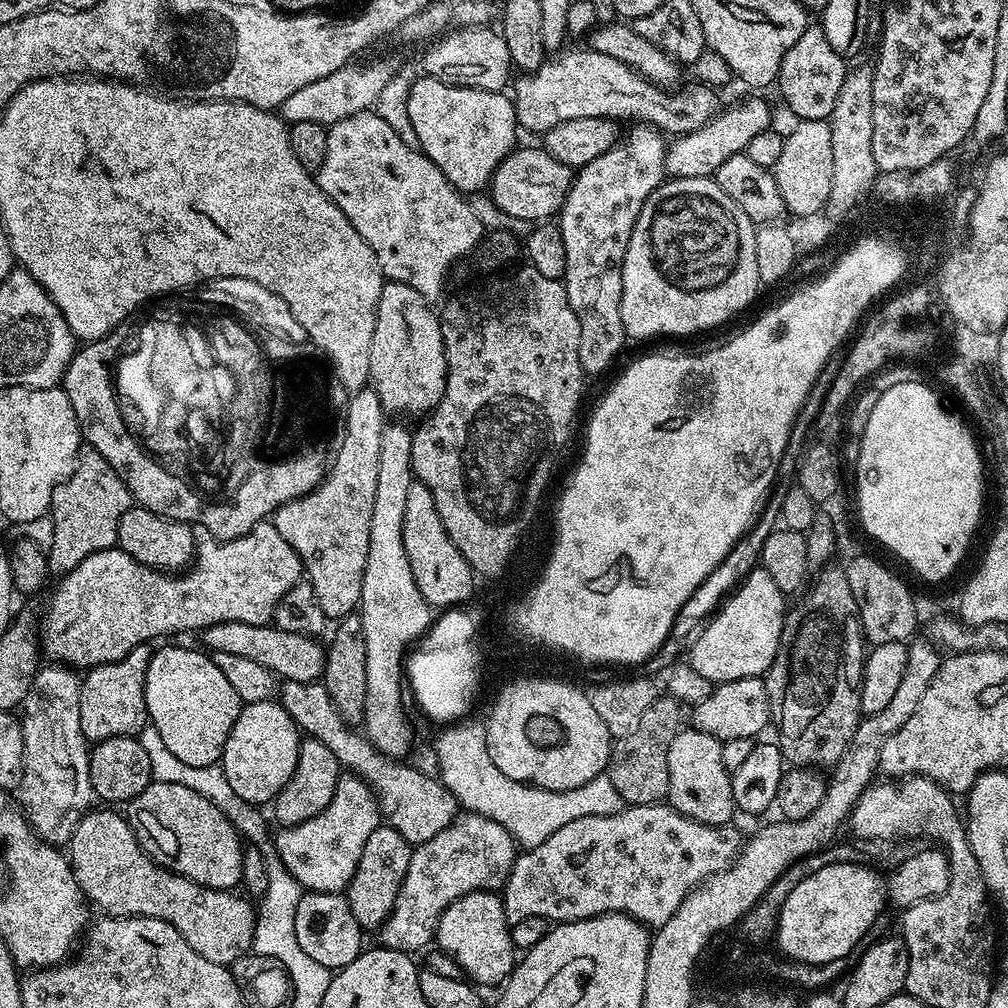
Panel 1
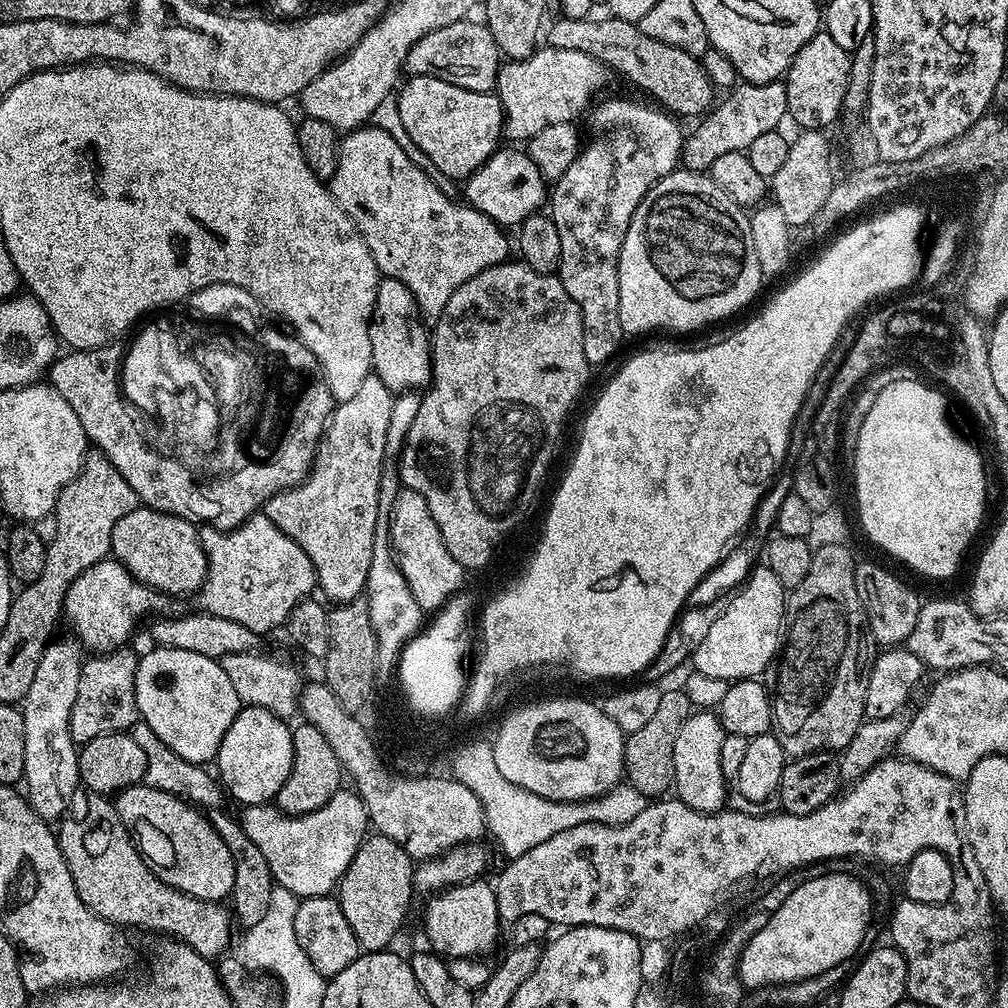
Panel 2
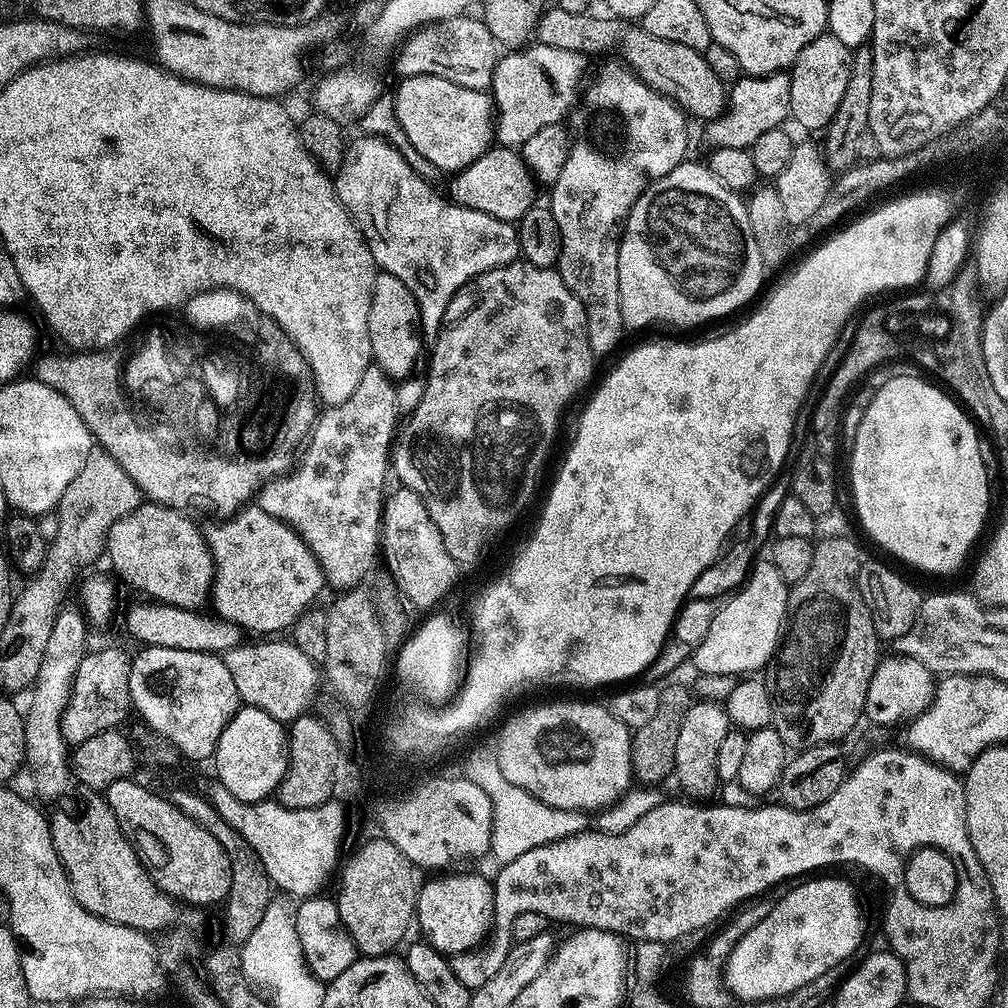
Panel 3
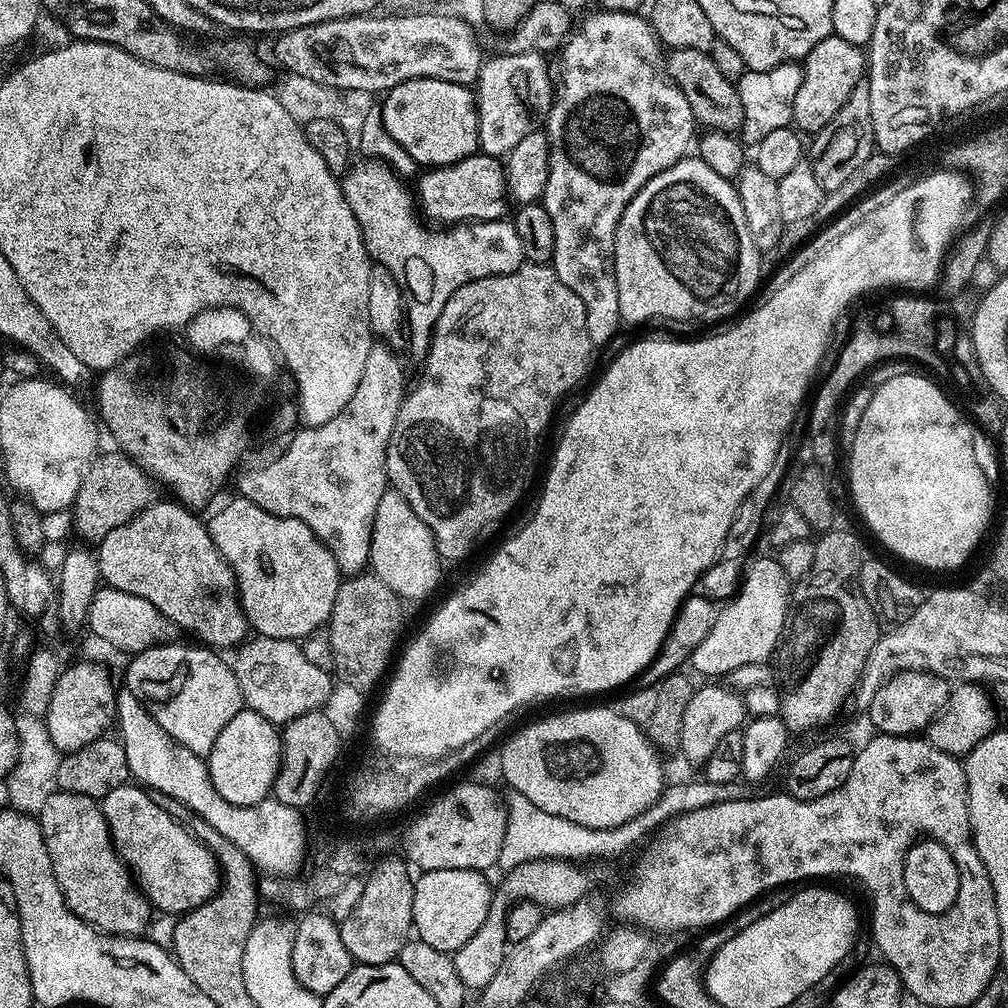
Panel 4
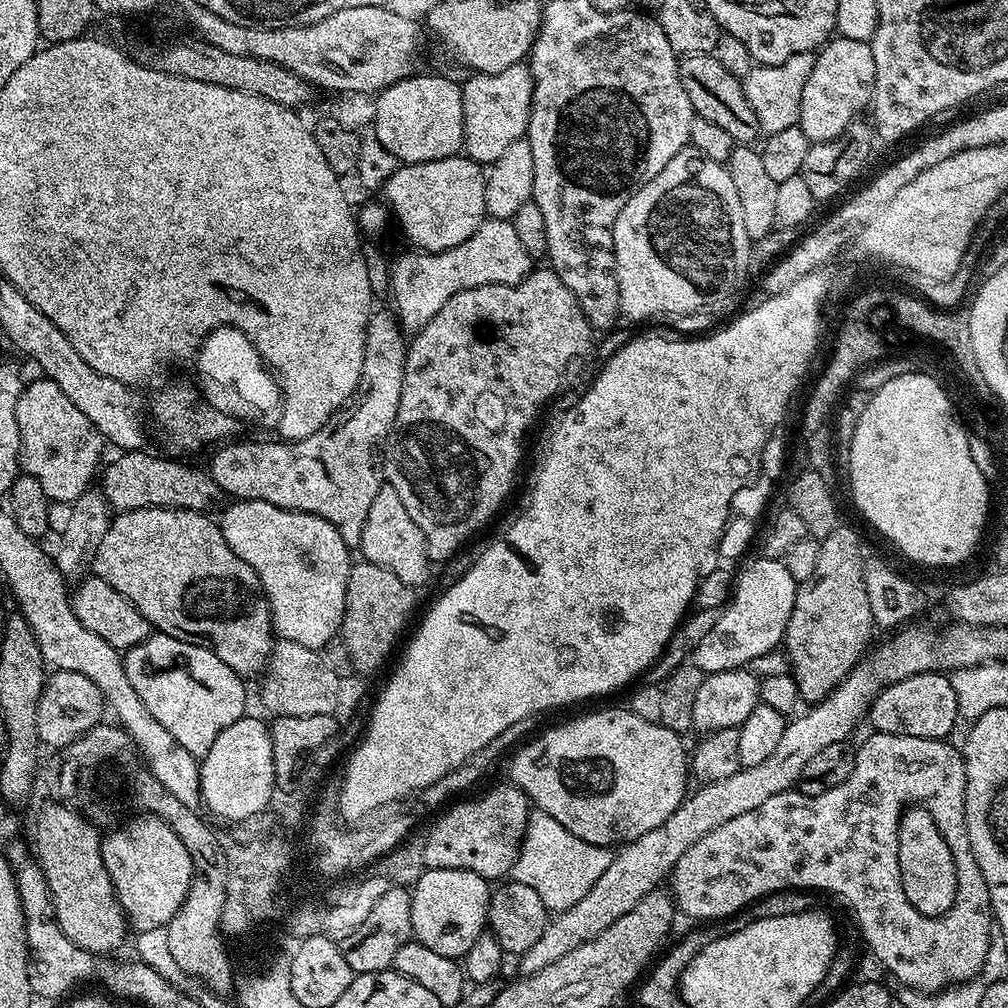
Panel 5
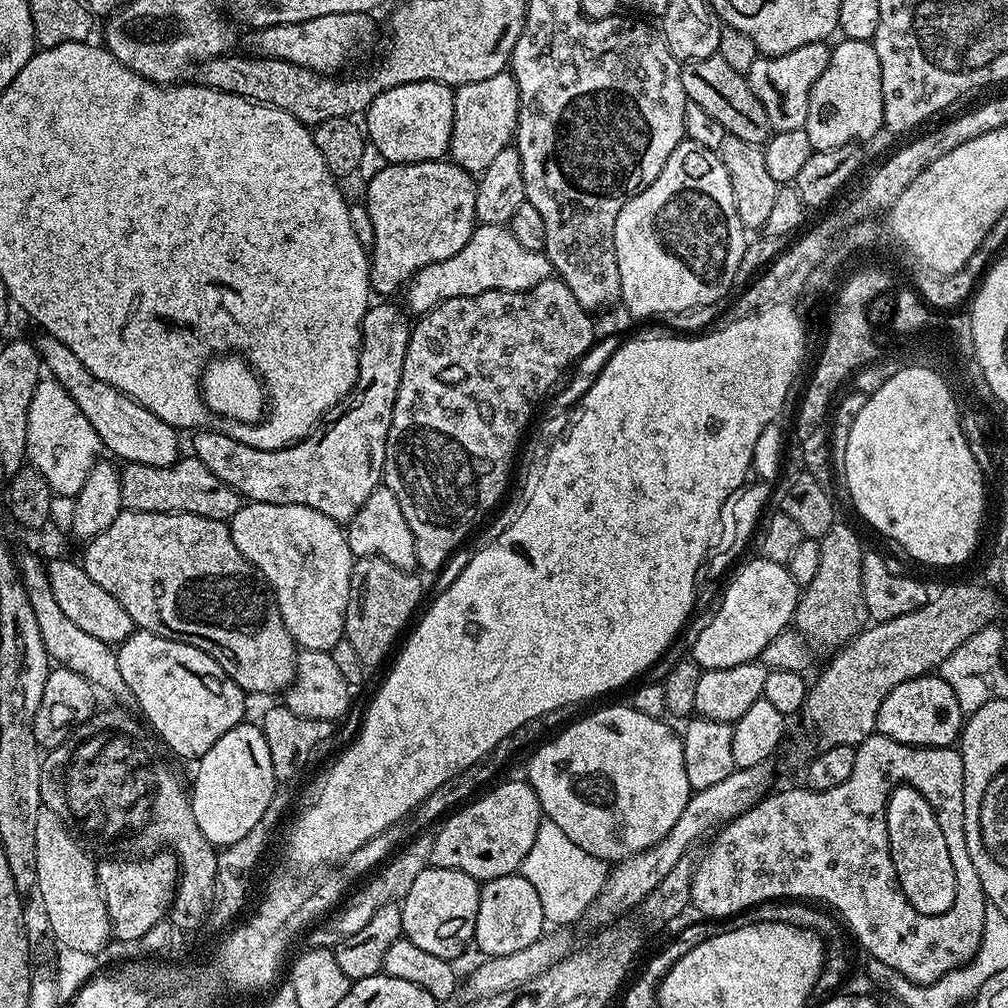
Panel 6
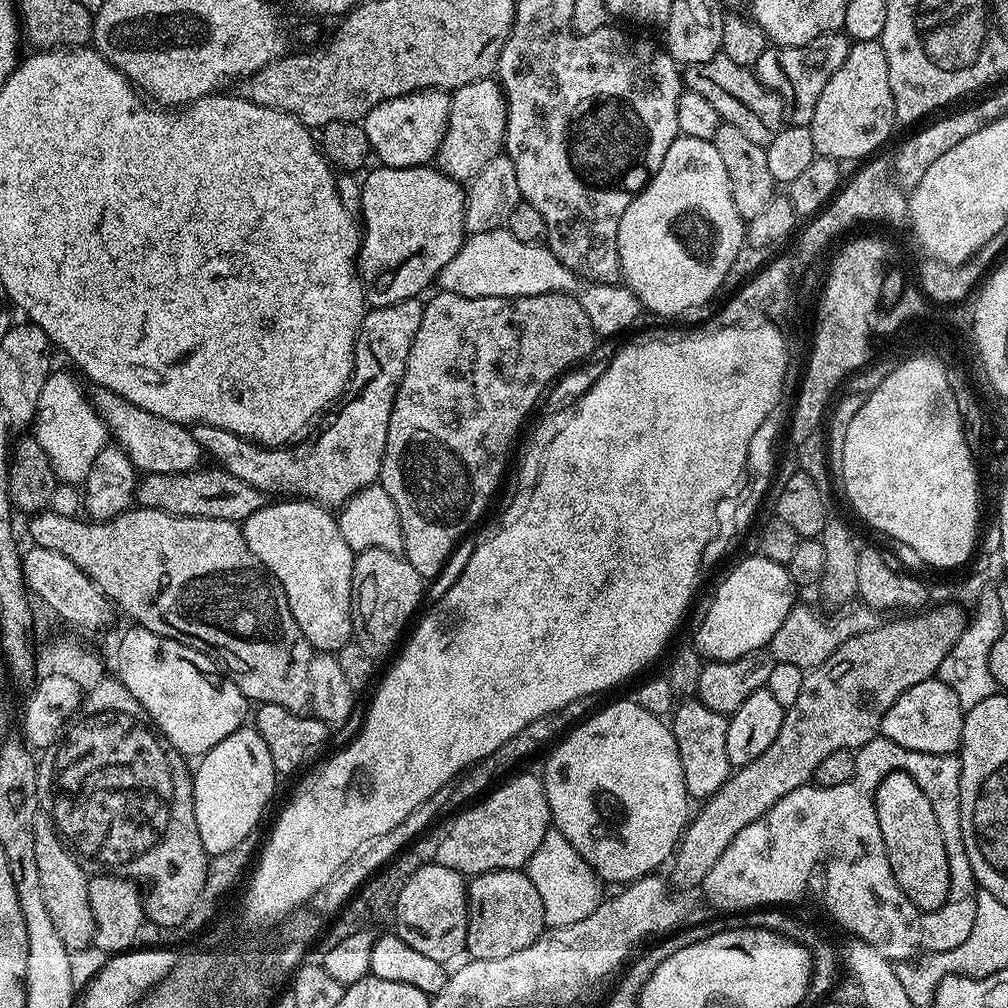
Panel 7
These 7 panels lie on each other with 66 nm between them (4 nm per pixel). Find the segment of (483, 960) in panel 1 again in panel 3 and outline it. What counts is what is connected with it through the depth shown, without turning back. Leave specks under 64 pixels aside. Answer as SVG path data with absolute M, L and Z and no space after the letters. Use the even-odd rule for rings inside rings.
M460 872L457 876L440 874L437 880L428 880L419 885L417 894L415 923L420 924L420 932L427 943L439 952L471 952L485 943L484 935L493 931L494 914L493 881L472 872Z

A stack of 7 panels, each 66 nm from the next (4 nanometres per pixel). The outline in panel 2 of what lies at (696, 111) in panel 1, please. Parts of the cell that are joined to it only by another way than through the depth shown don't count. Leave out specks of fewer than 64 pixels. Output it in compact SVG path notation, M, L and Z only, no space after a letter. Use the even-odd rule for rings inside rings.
M540 46L526 60L508 60L501 67L494 89L504 108L503 135L512 142L527 142L546 126L575 121L596 92L603 90L608 75L605 65L578 50Z

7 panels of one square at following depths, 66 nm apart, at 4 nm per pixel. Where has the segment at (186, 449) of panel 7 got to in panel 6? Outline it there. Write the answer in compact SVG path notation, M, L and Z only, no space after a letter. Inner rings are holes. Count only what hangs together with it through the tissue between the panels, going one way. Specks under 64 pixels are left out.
M40 334L34 340L36 351L40 354L40 363L50 371L51 379L59 382L62 390L74 398L74 406L86 414L86 422L94 426L101 445L113 452L115 459L130 464L146 464L148 466L170 466L175 460L181 459L180 440L177 429L171 428L158 414L150 414L146 406L134 402L125 392L114 386L94 378L82 362L78 362L74 350L70 350L58 338ZM120 459L120 460L119 460Z

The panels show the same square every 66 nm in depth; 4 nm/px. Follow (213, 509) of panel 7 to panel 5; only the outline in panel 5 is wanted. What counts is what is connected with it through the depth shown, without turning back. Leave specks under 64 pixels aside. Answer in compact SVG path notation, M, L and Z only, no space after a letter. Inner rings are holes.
M124 450L119 455L117 460L109 464L107 461L102 468L102 493L112 510L133 512L139 508L189 508L192 512L207 513L212 510L208 508L222 499L222 491L203 467L191 468L180 458L151 456L148 450Z

